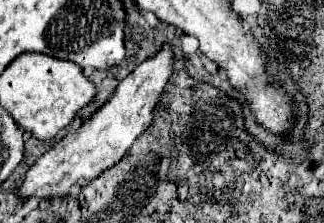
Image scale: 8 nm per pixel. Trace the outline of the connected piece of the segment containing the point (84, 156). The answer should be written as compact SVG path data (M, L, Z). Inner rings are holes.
M167 42L157 54L141 62L127 78L121 80L109 100L91 118L83 120L77 130L67 132L47 154L43 154L31 166L19 188L19 194L23 198L65 196L75 190L79 180L93 180L103 170L117 164L133 146L135 138L149 128L153 120L153 110L161 100L169 78L173 76L173 62L173 46Z

